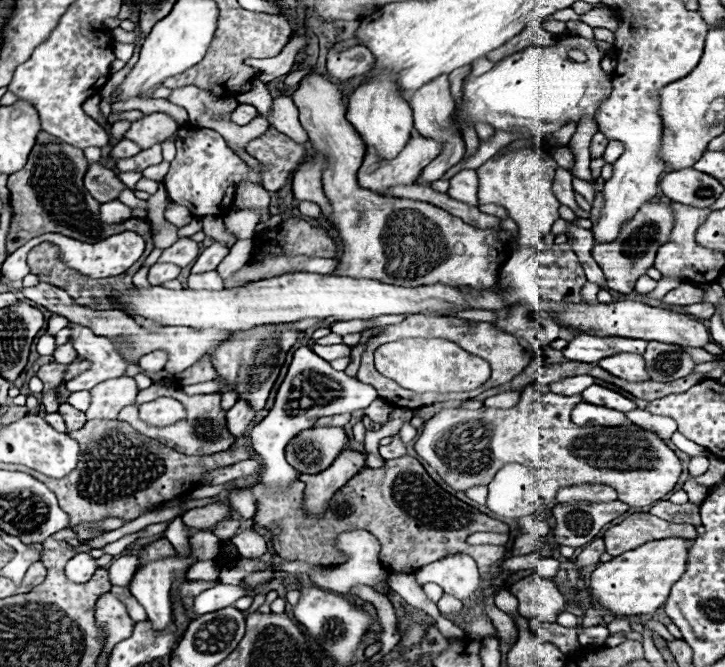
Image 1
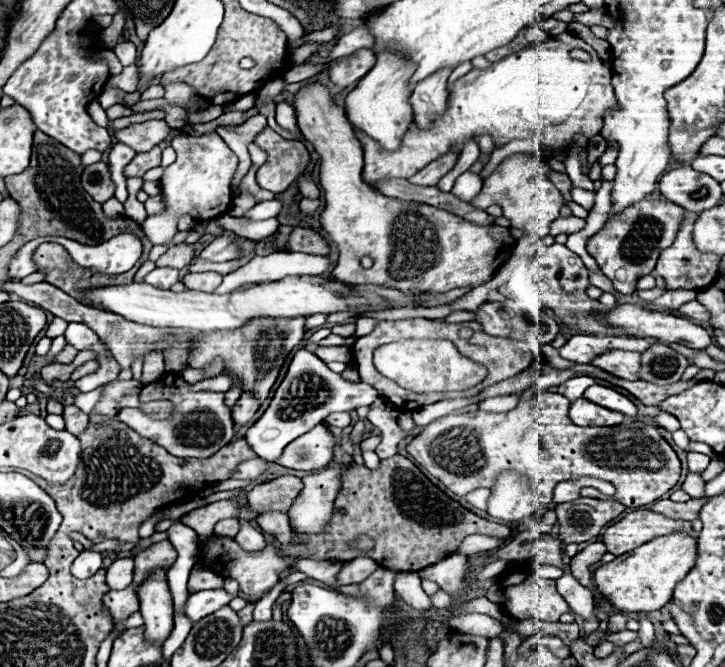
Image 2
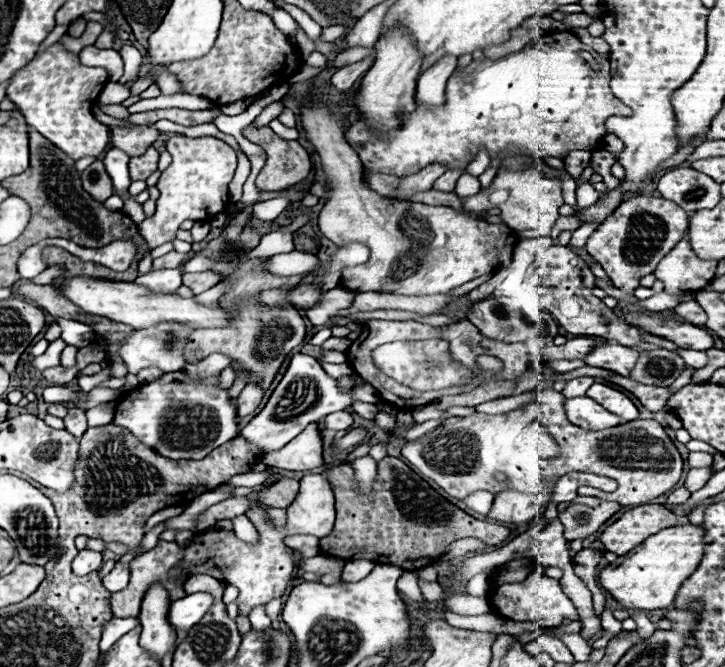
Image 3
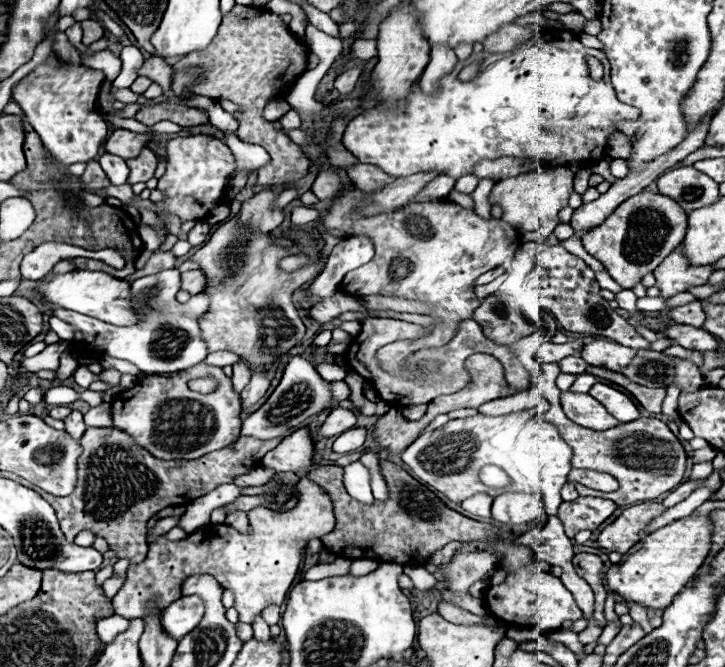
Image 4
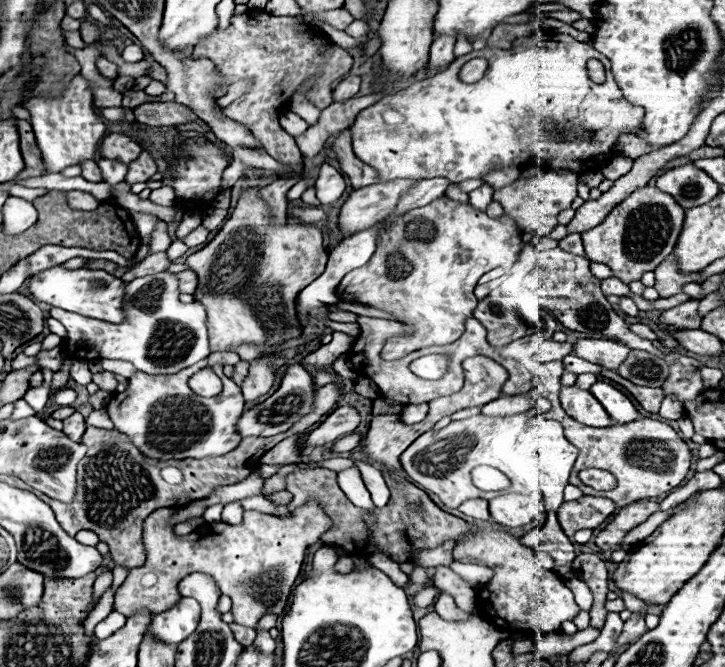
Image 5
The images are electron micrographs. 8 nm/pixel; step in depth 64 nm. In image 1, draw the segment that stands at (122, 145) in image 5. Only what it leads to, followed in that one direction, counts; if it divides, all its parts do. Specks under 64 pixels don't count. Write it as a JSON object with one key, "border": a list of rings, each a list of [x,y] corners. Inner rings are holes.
{"border":[[[154,112],[146,114],[140,120],[132,122],[130,130],[124,134],[126,140],[136,142],[142,150],[164,142],[178,130],[178,124],[164,112]]]}

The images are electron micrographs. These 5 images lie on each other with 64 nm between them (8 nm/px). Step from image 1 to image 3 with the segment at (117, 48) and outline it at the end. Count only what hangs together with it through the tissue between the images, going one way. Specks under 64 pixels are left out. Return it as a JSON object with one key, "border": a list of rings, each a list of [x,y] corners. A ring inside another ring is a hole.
{"border":[[[122,46],[120,56],[124,60],[124,76],[122,80],[132,80],[138,76],[140,66],[142,66],[142,54],[134,46]]]}

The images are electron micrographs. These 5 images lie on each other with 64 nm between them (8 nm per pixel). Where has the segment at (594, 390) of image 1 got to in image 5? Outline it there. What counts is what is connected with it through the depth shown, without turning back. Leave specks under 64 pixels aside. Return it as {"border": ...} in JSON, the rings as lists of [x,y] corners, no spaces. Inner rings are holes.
{"border":[[[596,382],[596,384],[592,384],[590,390],[600,400],[600,404],[604,406],[604,410],[608,412],[608,416],[614,422],[632,422],[638,418],[638,412],[634,408],[634,404],[630,402],[630,398],[624,396],[614,386],[610,386],[606,382]]]}

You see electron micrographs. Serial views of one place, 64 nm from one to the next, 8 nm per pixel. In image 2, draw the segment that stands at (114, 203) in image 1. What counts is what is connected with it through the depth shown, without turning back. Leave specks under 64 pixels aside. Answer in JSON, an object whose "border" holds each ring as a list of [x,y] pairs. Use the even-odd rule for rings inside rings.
{"border":[[[116,198],[106,200],[106,202],[102,204],[102,208],[104,208],[104,214],[106,214],[106,216],[118,216],[118,214],[124,214],[124,206],[122,206],[122,202],[116,200]]]}

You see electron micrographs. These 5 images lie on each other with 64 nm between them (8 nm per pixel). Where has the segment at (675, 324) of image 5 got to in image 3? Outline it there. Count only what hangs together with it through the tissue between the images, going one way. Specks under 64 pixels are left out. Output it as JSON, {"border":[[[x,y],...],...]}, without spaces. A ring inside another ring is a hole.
{"border":[[[696,300],[678,304],[674,308],[674,314],[680,316],[684,322],[690,322],[690,324],[696,324],[696,326],[704,326],[706,324],[706,312],[700,308],[700,304],[696,304]]]}

